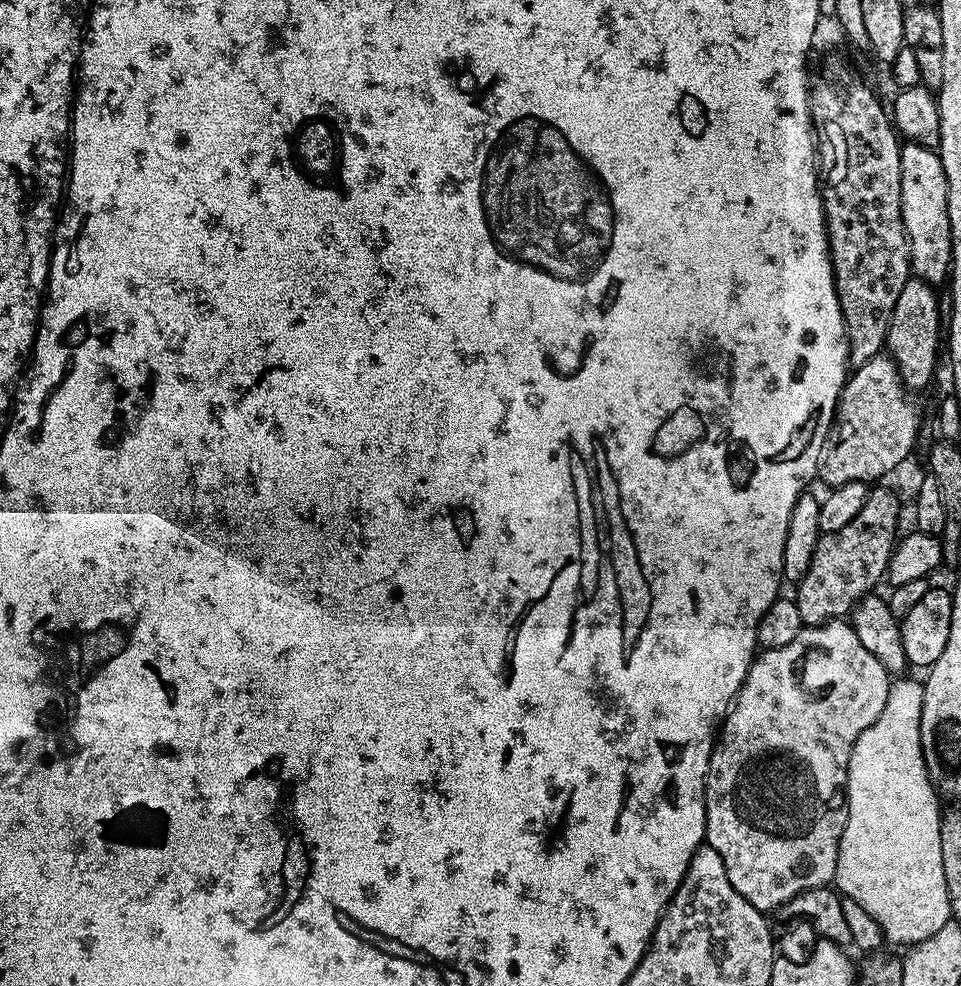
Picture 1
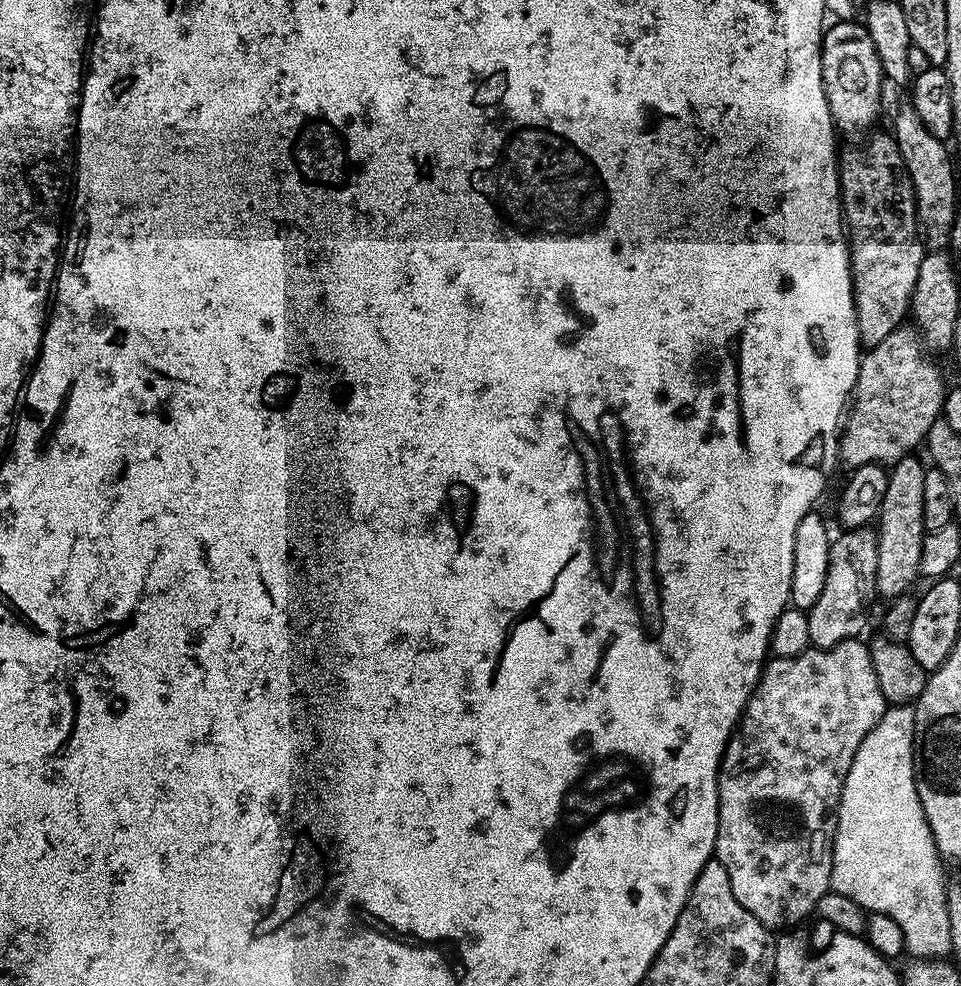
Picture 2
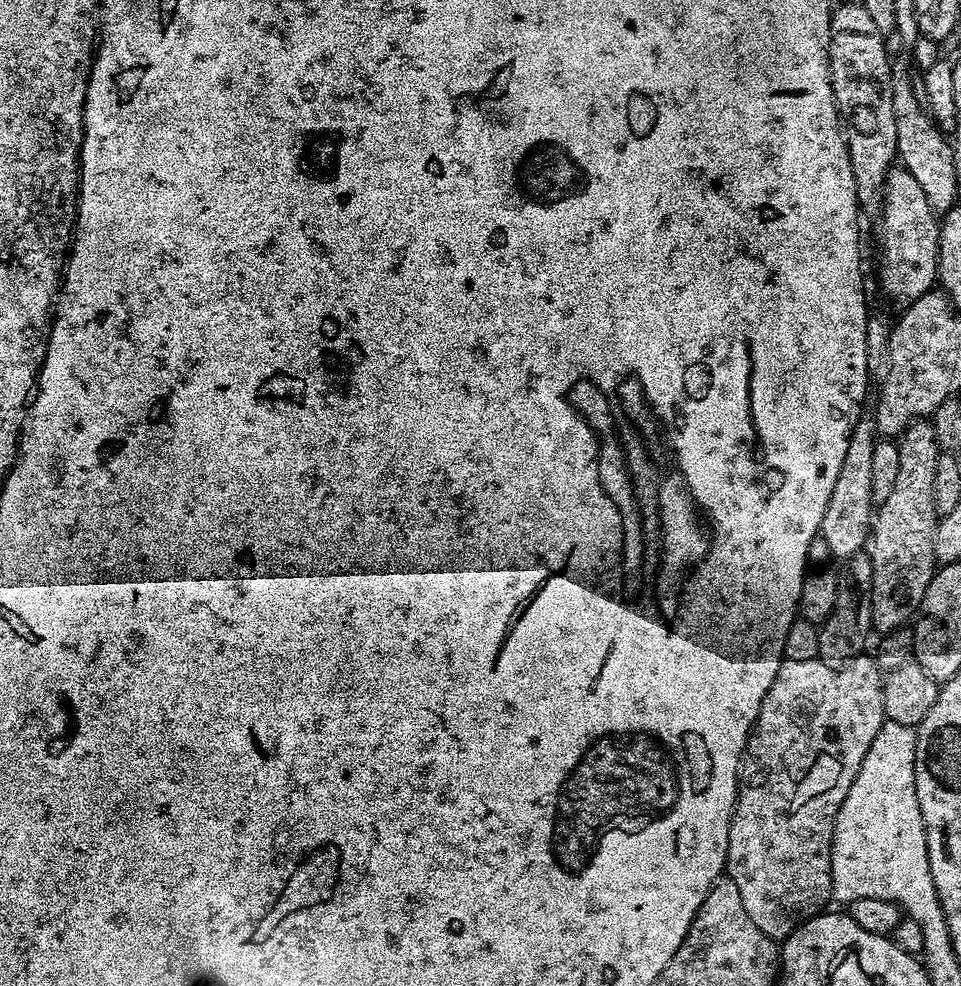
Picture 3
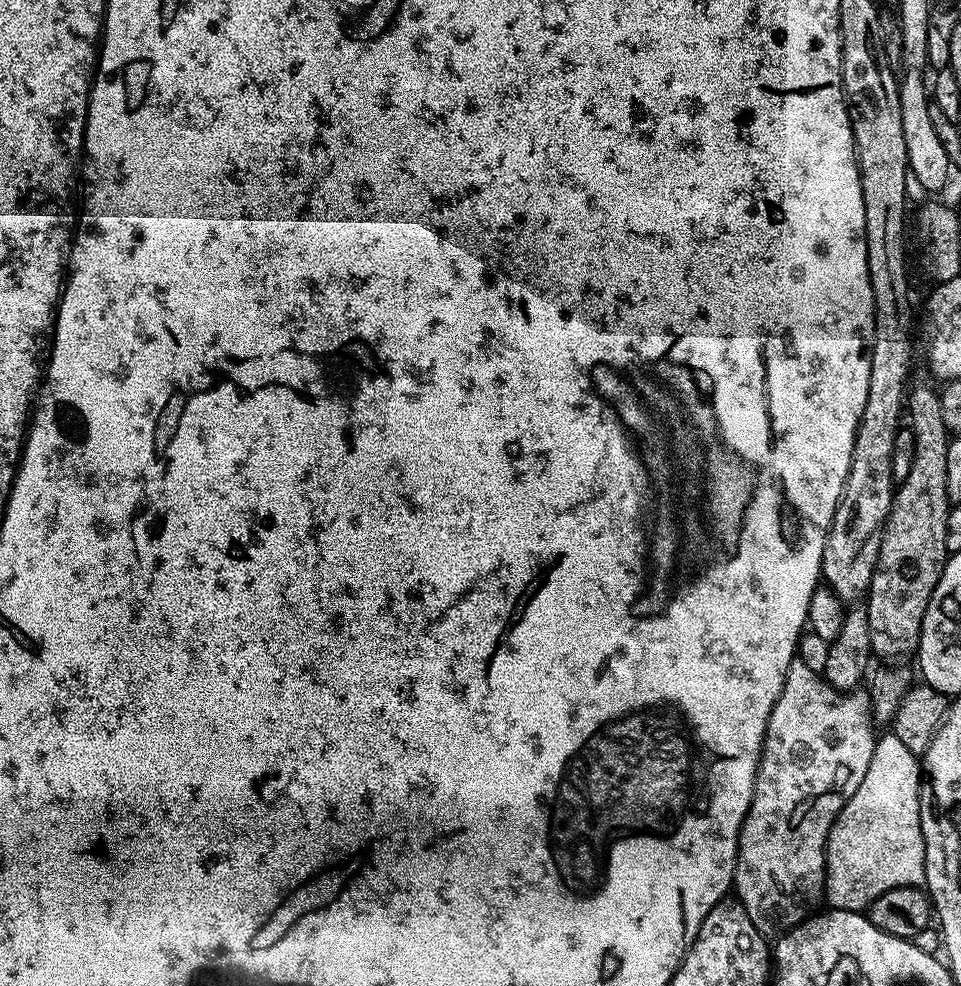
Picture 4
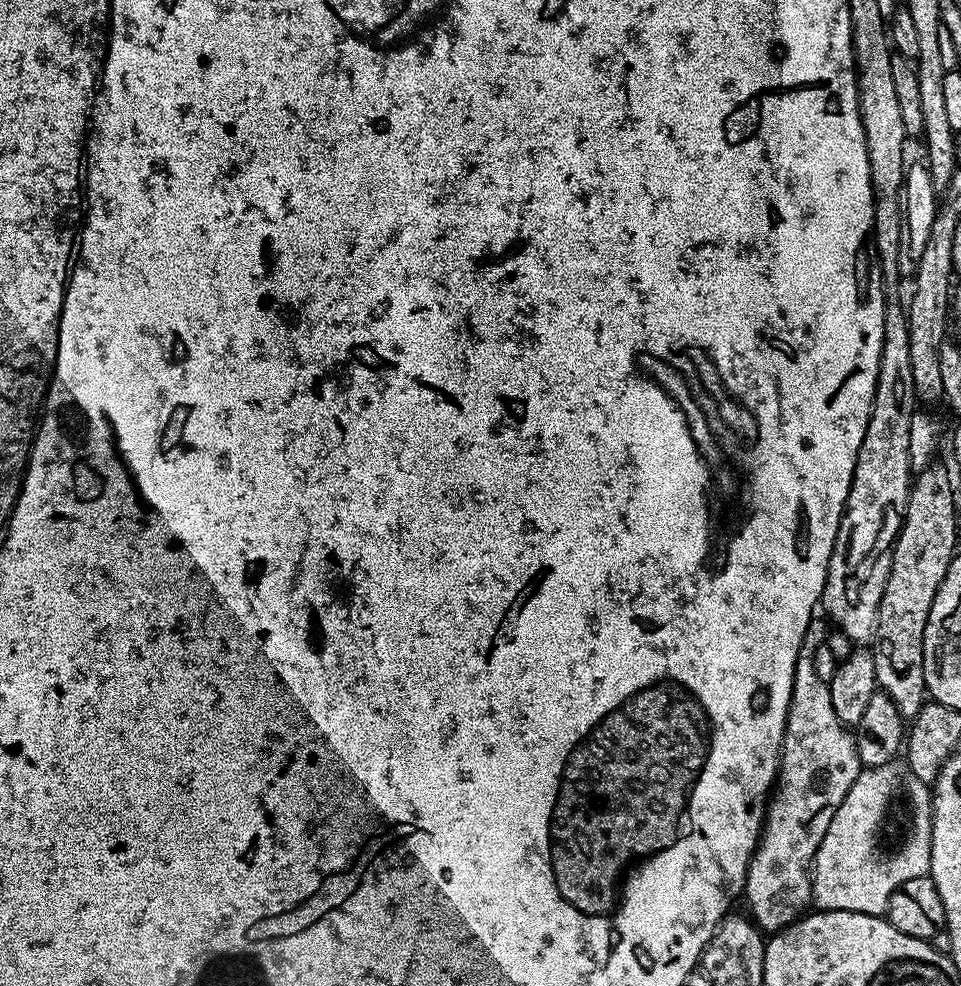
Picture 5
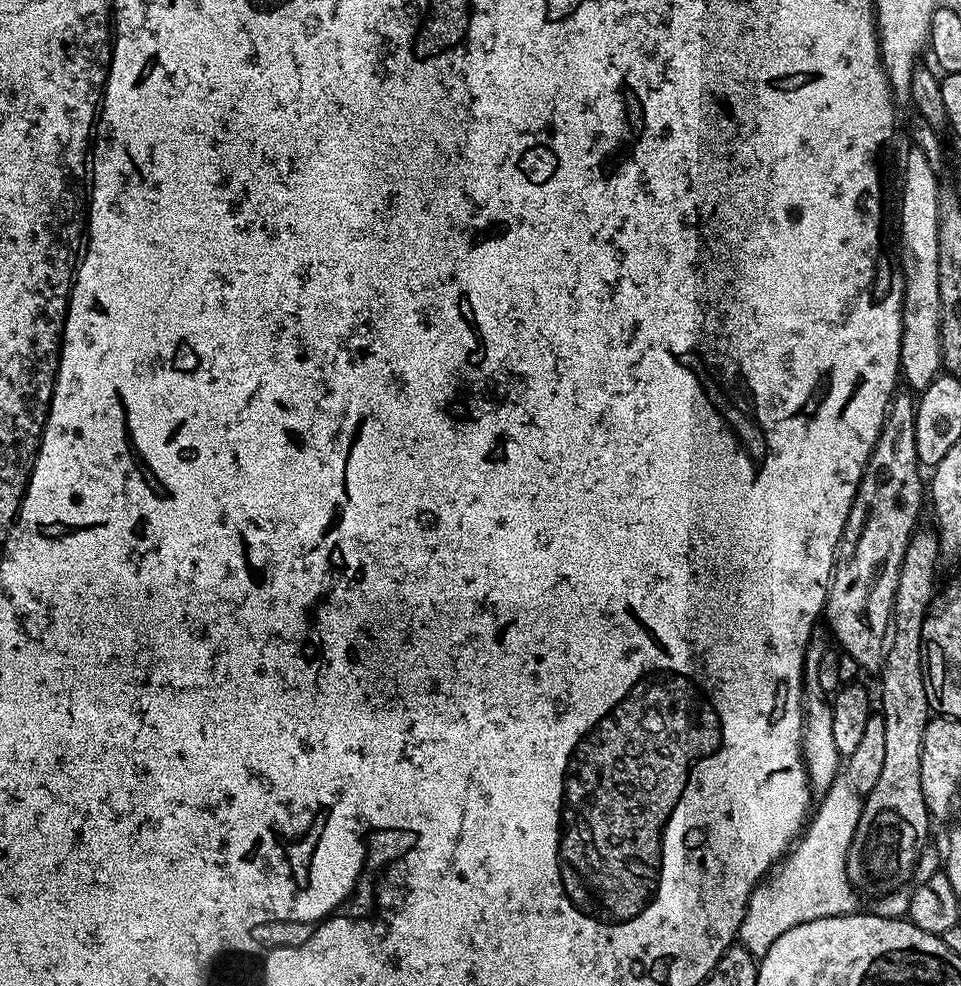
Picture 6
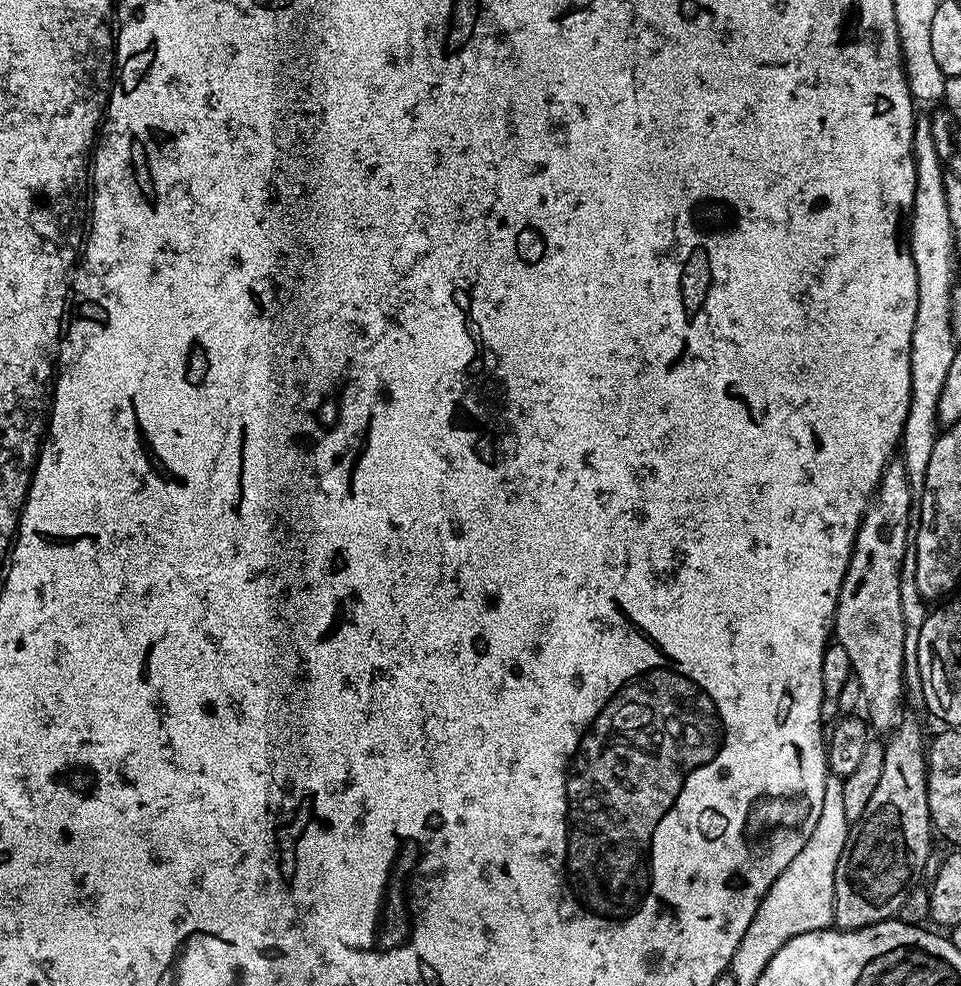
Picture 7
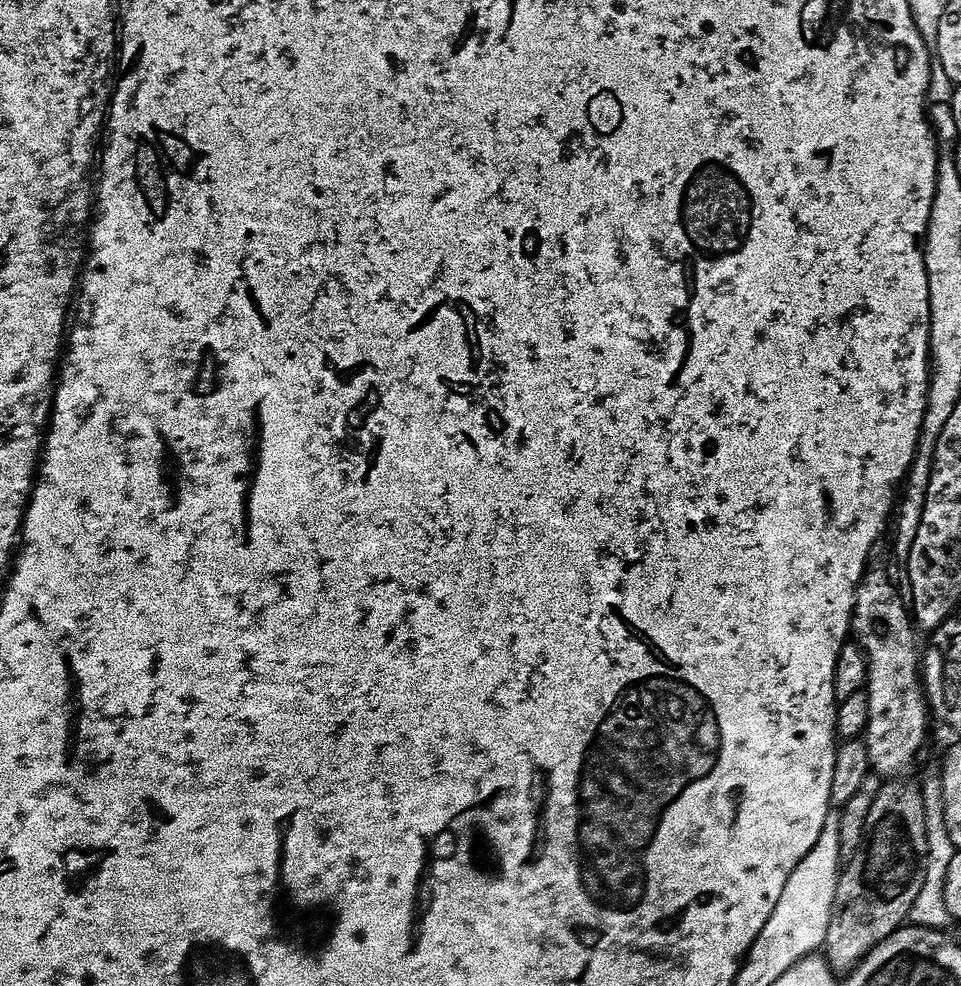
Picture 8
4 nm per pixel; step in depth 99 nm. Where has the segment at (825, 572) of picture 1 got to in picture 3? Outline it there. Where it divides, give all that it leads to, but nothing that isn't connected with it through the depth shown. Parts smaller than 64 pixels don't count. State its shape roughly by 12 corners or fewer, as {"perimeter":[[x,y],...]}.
{"perimeter":[[872,558],[847,561],[819,659],[839,666],[865,651]]}

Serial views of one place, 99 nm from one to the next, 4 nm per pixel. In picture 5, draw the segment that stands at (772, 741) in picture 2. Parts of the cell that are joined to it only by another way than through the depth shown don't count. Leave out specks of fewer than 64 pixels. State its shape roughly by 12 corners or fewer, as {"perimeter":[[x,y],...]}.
{"perimeter":[[808,623],[780,771],[742,893],[756,927],[809,911],[816,851],[862,771]]}

